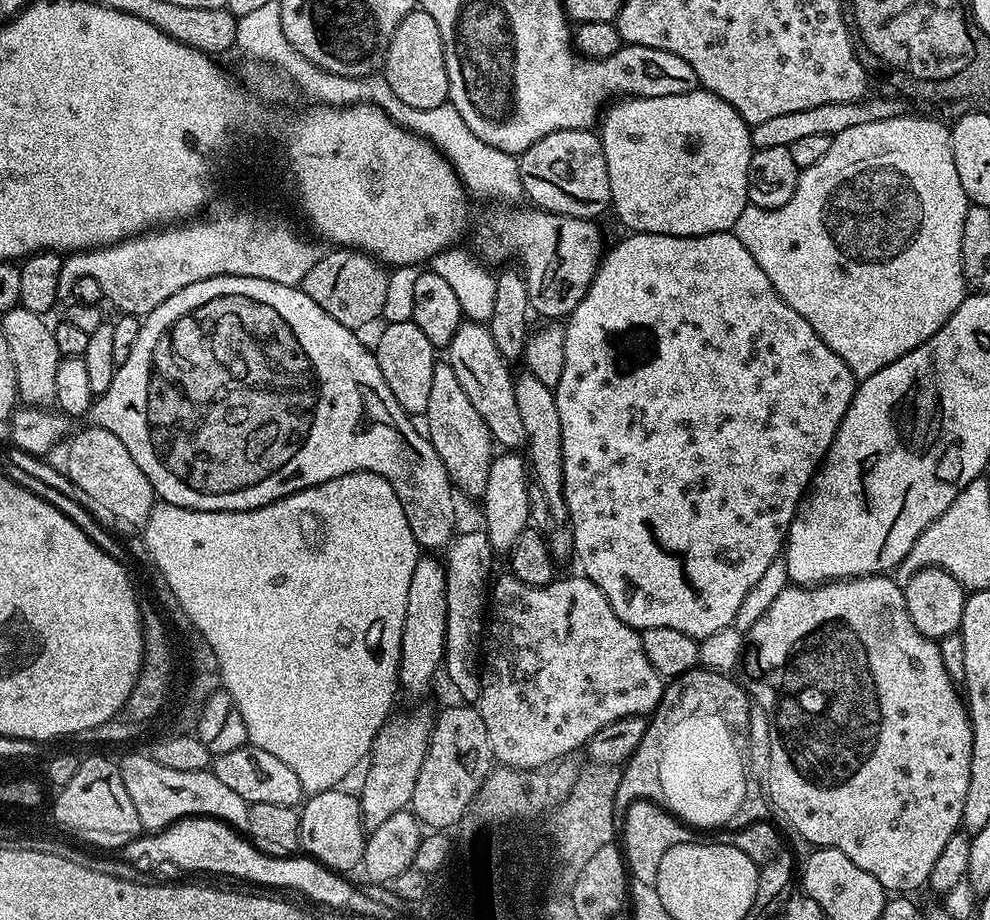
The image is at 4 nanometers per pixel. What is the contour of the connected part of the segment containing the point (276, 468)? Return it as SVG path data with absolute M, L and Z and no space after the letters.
M219 276L218 278L206 278L206 282L194 282L194 286L186 286L186 290L178 290L178 294L173 294L170 298L166 298L166 302L162 302L162 306L158 306L150 313L149 316L143 317L140 325L140 333L138 334L138 342L134 342L134 346L130 350L130 358L126 358L126 362L122 362L117 367L114 374L114 382L110 382L110 386L104 392L103 396L99 397L93 403L90 413L95 427L105 428L110 430L110 434L114 434L122 441L122 446L126 446L126 450L130 450L130 458L134 458L134 462L138 466L138 470L142 470L142 474L146 474L146 478L150 482L153 493L163 503L173 504L174 506L182 506L189 508L192 512L249 512L255 508L261 508L267 504L272 504L276 500L282 499L283 496L293 496L296 492L301 492L307 488L313 488L319 484L330 482L334 478L342 478L346 474L354 474L355 472L373 472L379 476L384 476L386 482L390 482L390 486L394 486L394 494L398 494L398 498L402 502L404 512L408 516L410 522L410 530L414 534L416 543L424 550L436 550L432 548L440 548L443 544L448 544L448 549L442 555L442 563L444 565L444 573L446 574L446 642L444 643L444 662L442 665L443 675L448 675L450 683L456 687L456 692L461 701L476 702L480 699L480 673L482 668L482 645L486 640L486 605L490 600L490 577L492 572L492 559L494 553L487 534L483 530L476 532L464 532L461 536L456 536L452 540L452 531L456 528L456 500L452 497L454 493L454 485L452 479L448 477L446 466L442 462L442 458L438 458L438 450L434 450L434 446L428 440L427 435L423 431L420 432L415 428L413 417L402 410L402 406L398 406L398 398L394 398L394 394L390 394L390 386L386 386L386 378L382 378L382 370L378 370L378 362L376 361L376 353L371 347L368 348L359 340L357 333L353 329L342 326L342 322L334 322L334 318L330 318L330 314L326 314L326 310L322 310L322 306L318 306L318 302L314 302L314 298L310 298L299 286L290 284L279 284L278 282L266 282L262 278L246 278L245 276Z

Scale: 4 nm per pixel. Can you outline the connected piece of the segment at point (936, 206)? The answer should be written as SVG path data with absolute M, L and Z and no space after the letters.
M891 116L878 122L866 122L858 126L850 126L850 130L842 130L832 137L830 150L814 166L803 169L798 178L798 186L794 190L794 198L786 202L786 206L778 206L774 210L759 208L753 204L738 214L735 226L736 237L750 254L754 254L754 262L762 266L766 278L778 290L778 294L810 326L814 326L814 334L846 362L846 366L857 378L863 378L882 370L882 366L890 366L902 354L914 350L924 344L948 321L950 314L958 310L964 301L966 289L962 274L962 222L966 222L966 210L970 201L966 198L966 190L962 190L962 182L958 178L958 170L954 166L954 150L952 149L952 129L940 120L927 120L924 116Z

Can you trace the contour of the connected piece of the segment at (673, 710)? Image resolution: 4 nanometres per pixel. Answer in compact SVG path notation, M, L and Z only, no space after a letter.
M697 666L665 685L638 749L623 765L615 817L623 817L633 802L648 800L698 830L722 826L735 818L746 790L745 753L736 745L736 730L751 733L752 703L747 689L732 678Z

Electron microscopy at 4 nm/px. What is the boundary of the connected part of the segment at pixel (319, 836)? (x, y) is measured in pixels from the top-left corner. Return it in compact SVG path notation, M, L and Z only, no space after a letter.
M337 786L309 795L303 801L302 811L300 812L300 834L304 841L302 844L303 851L317 860L319 864L324 864L327 868L332 869L337 874L348 874L351 868L359 869L364 858L364 846L366 839L366 829L364 819L360 813L360 801L355 795L343 792L343 787Z

